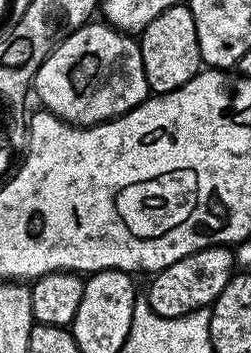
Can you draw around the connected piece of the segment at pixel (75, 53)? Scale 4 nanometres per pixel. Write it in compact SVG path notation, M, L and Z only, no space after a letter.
M91 20L79 30L74 30L59 41L58 45L40 64L36 79L36 94L45 109L51 110L55 116L70 122L74 126L94 126L98 122L107 122L128 113L140 103L146 101L151 93L148 80L144 76L144 60L142 47L131 35L115 30L102 20Z

